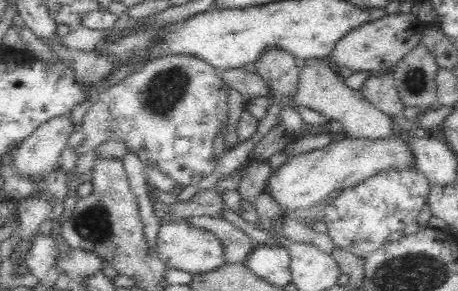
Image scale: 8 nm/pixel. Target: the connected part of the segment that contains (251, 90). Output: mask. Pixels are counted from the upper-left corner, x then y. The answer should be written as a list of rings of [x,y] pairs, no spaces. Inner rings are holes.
[[[242,67],[219,70],[217,74],[225,83],[226,88],[237,89],[246,100],[251,97],[268,97],[270,95],[270,86],[262,80],[262,76],[257,72],[249,73]]]

